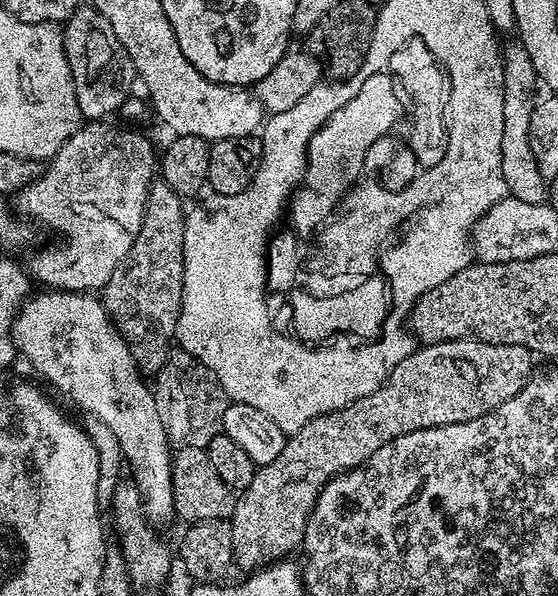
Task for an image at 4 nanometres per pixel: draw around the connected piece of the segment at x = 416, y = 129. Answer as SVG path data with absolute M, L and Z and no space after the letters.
M414 37L395 51L388 70L407 104L408 114L409 111L413 114L413 124L409 127L408 150L414 160L417 158L418 168L426 169L443 161L443 153L446 153L448 145L448 127L444 124L444 111L449 98L449 77L444 67L433 58L431 49L427 49L424 41Z

